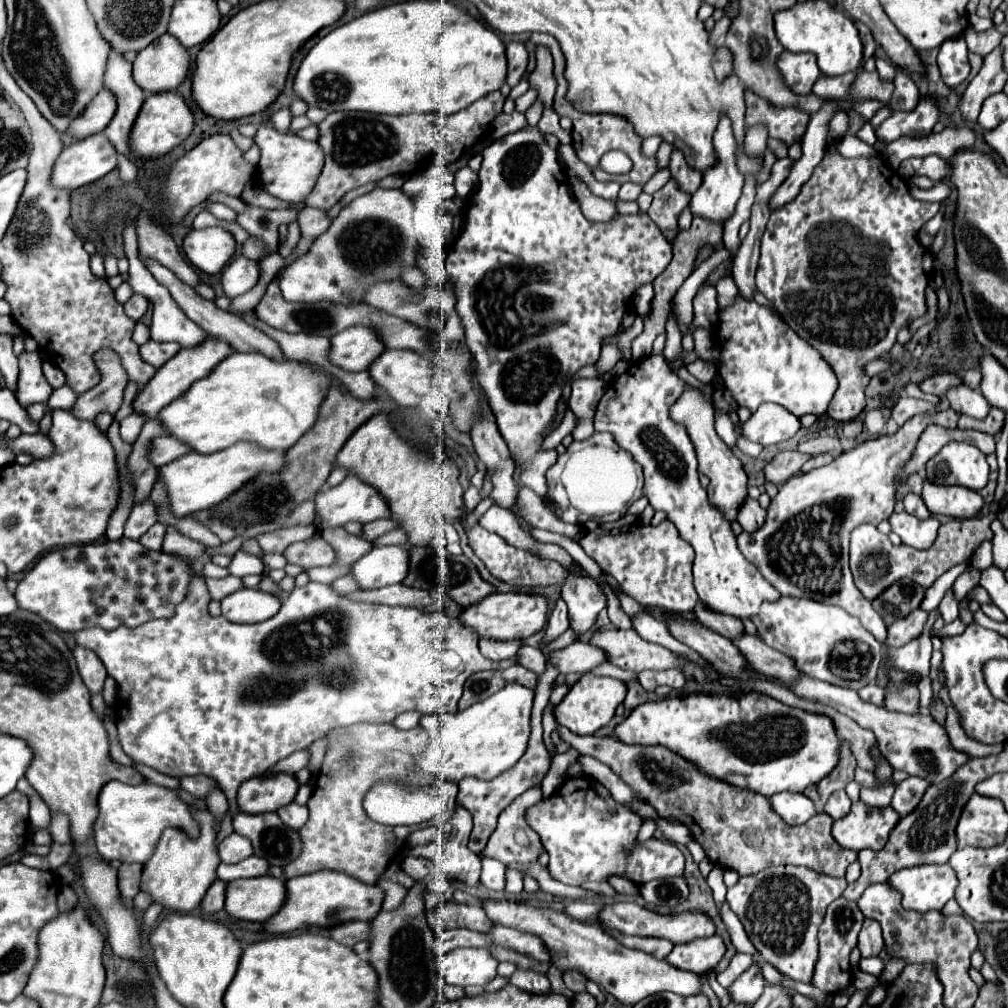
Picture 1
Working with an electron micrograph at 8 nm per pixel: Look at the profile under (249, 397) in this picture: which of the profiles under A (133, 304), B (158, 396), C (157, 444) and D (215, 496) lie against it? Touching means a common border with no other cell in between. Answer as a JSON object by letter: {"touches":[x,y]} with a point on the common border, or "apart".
{"A":"apart","B":{"touches":[192,384]},"C":{"touches":[178,440]},"D":{"touches":[234,444]}}

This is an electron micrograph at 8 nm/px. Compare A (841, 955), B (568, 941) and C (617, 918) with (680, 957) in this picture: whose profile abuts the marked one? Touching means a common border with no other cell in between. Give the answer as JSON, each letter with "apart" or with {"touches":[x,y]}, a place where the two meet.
{"A":"apart","B":{"touches":[681,968]},"C":{"touches":[694,939]}}

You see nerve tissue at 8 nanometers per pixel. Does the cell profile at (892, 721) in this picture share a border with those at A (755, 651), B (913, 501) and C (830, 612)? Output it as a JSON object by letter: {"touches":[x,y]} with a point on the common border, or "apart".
{"A":{"touches":[796,681]},"B":"apart","C":{"touches":[830,682]}}

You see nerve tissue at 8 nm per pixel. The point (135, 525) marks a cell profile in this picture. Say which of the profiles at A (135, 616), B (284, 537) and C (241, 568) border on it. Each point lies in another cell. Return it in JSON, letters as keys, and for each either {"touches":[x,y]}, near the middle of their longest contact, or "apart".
{"A":{"touches":[130,538]},"B":"apart","C":"apart"}

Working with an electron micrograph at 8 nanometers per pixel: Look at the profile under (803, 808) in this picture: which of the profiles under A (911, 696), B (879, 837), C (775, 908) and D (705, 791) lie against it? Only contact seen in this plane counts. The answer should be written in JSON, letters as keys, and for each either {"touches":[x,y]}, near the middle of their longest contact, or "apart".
{"A":"apart","B":"apart","C":"apart","D":{"touches":[783,820]}}

